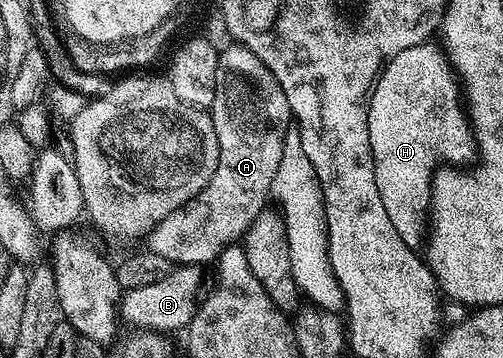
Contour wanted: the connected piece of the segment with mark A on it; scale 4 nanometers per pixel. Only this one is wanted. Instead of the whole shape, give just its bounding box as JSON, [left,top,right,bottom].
[148,44,292,267]

